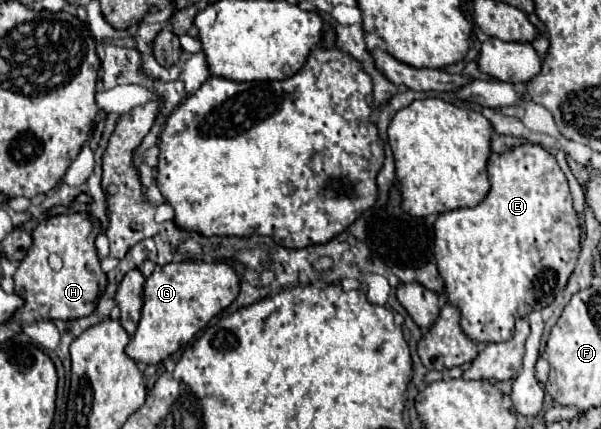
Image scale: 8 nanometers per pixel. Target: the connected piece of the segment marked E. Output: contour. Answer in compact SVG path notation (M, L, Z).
M523 142L521 146L503 152L503 154L491 154L489 158L489 166L487 166L487 174L489 174L489 182L491 182L491 190L487 194L487 198L477 204L475 208L459 208L459 210L451 210L439 216L439 220L435 222L435 262L439 268L441 278L445 280L445 294L447 300L451 304L455 304L461 310L461 326L463 332L475 340L475 342L505 342L507 338L511 338L513 328L515 328L515 320L517 318L527 318L527 314L531 310L543 310L547 306L553 304L555 296L567 286L577 260L579 260L579 252L581 252L581 224L579 224L579 216L573 208L573 198L569 192L569 184L567 178L563 174L563 170L557 166L555 156L551 156L545 148L531 144L531 142Z

